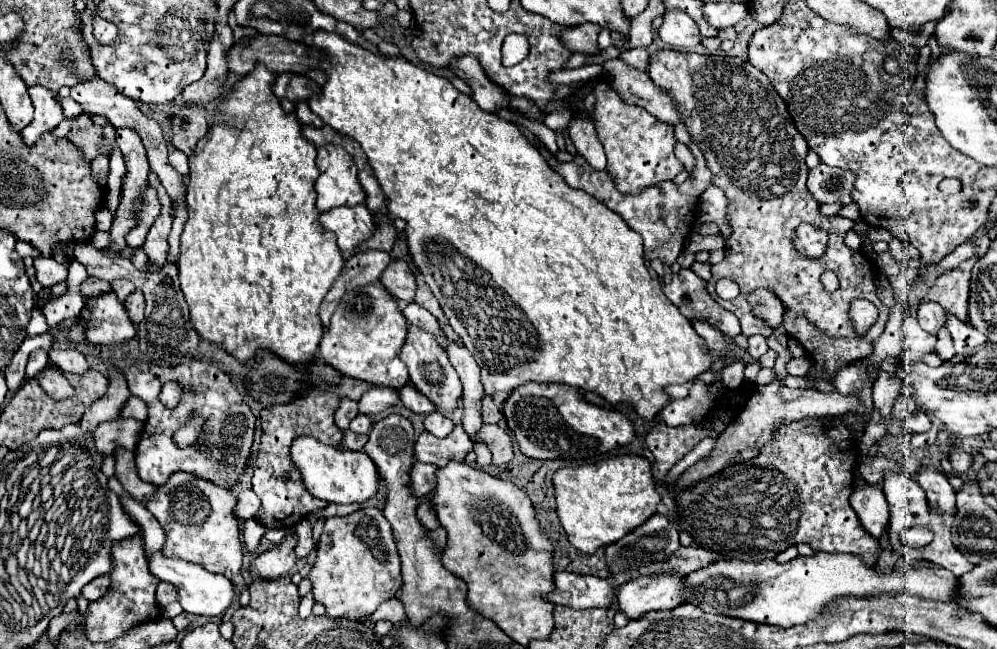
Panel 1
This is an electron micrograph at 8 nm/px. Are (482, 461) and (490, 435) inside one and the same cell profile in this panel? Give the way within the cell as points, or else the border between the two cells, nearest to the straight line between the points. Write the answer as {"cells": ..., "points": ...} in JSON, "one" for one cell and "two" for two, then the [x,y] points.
{"cells":"two","points":[[477,441],[484,443],[489,448],[489,451],[492,455],[492,464]]}

